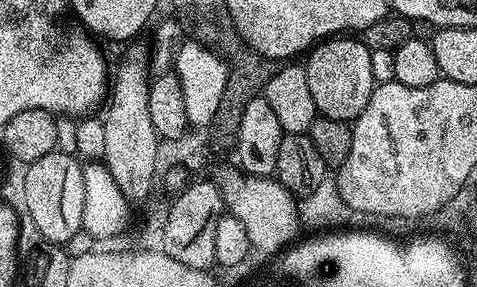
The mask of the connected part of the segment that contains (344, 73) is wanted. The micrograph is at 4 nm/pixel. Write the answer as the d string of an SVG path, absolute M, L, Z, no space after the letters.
M329 37L307 52L306 77L310 77L310 94L314 97L317 112L323 118L355 121L362 109L366 109L366 101L370 101L370 93L376 86L374 73L370 73L371 56L371 49L366 47L360 37Z

